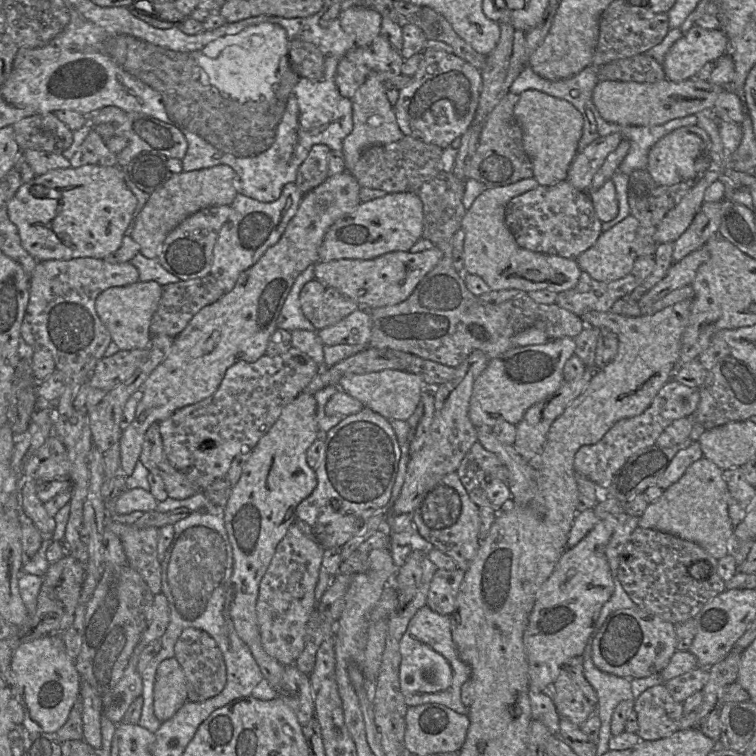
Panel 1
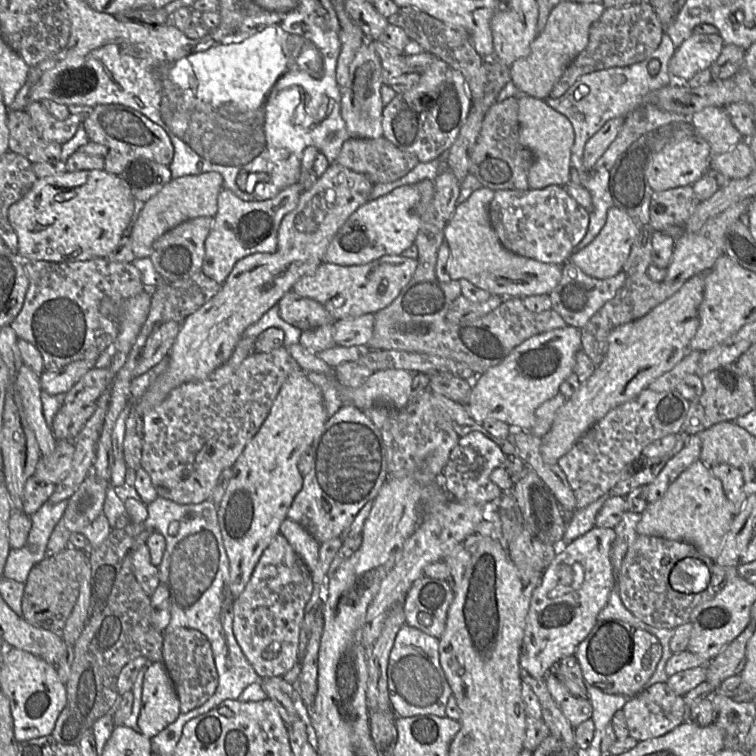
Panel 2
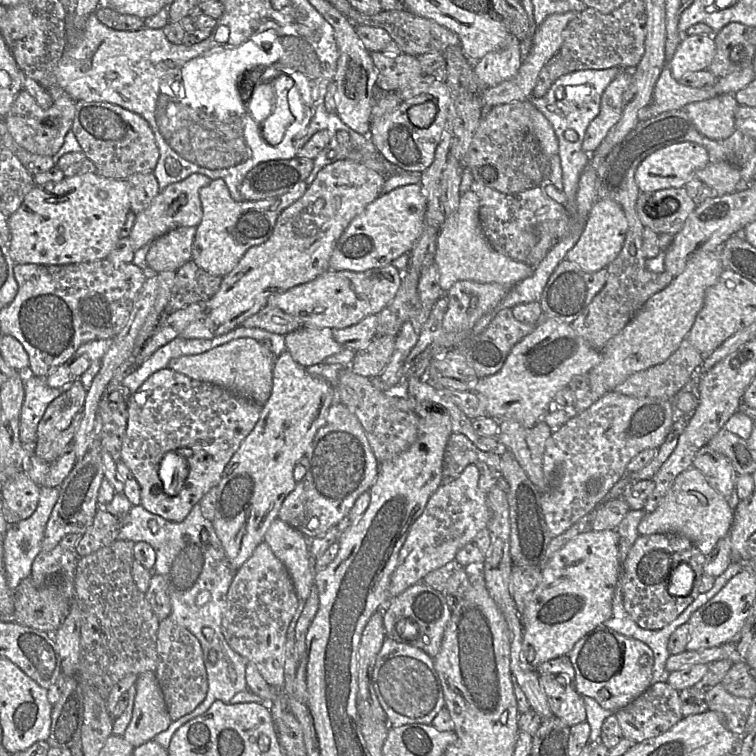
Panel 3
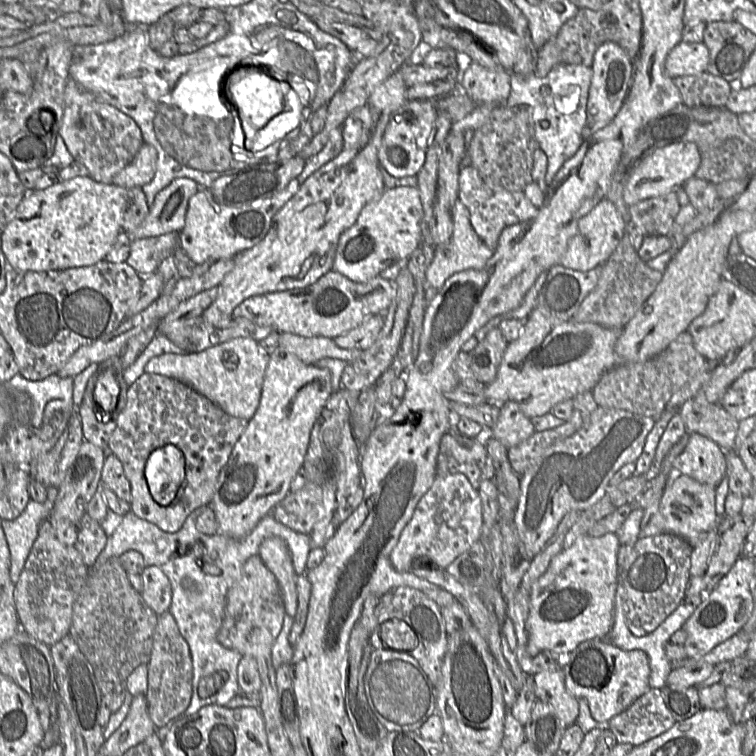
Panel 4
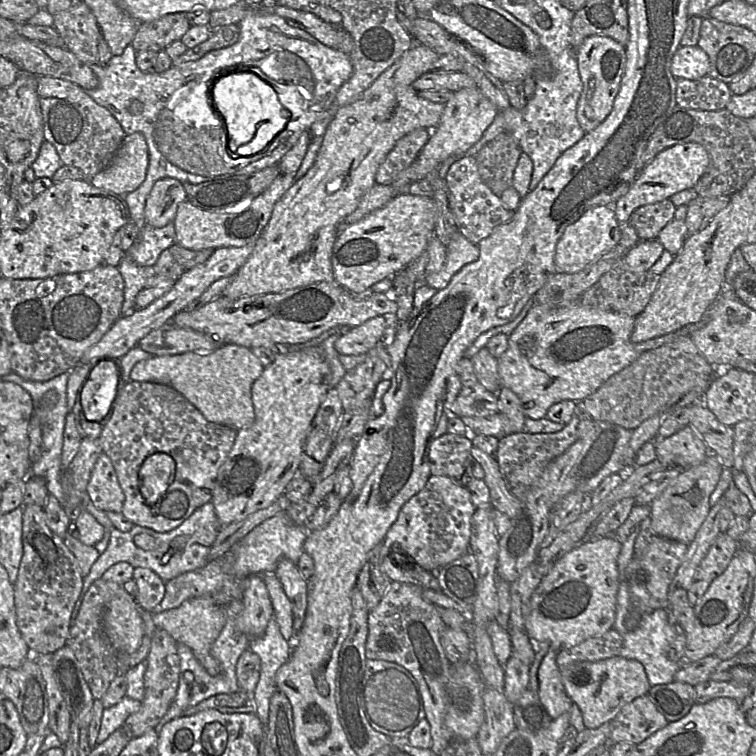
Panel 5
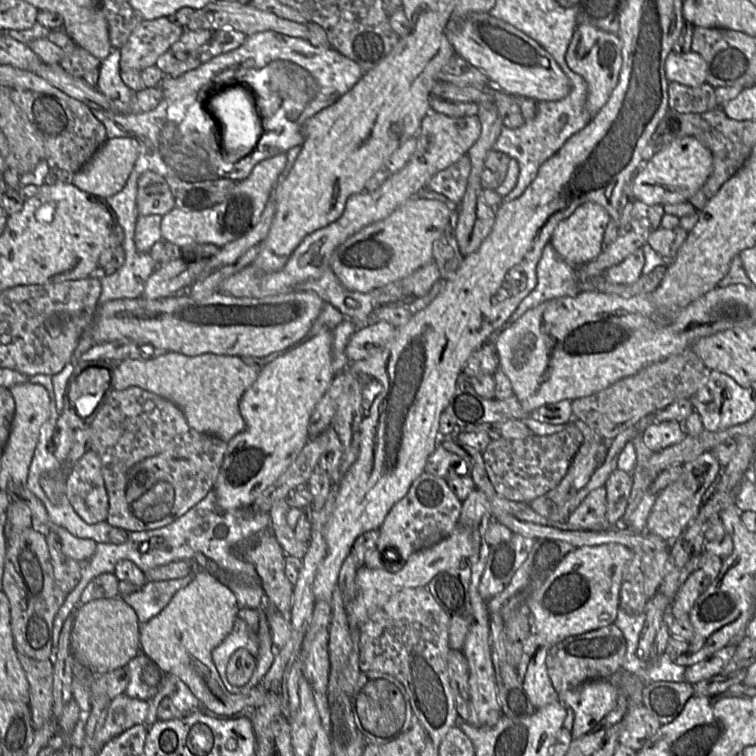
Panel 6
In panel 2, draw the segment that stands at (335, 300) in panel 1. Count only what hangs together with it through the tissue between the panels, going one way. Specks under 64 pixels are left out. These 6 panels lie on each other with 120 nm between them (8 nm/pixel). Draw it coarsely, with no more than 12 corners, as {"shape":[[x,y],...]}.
{"shape":[[292,290],[277,305],[301,331],[334,322],[321,303]]}

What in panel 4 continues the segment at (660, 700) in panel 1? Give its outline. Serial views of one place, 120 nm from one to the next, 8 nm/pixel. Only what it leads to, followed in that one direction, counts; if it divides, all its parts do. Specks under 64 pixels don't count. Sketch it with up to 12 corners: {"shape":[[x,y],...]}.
{"shape":[[649,688],[606,725],[617,743],[640,745],[676,721]]}

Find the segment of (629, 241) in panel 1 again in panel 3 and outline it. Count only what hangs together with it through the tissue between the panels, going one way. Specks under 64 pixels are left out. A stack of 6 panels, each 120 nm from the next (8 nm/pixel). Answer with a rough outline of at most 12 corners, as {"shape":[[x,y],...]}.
{"shape":[[599,200],[566,260],[606,269],[628,232],[623,209]]}

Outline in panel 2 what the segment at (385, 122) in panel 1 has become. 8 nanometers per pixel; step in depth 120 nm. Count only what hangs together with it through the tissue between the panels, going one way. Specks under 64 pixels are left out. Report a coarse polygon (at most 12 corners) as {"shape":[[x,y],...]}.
{"shape":[[365,41],[340,111],[350,138],[383,137],[380,59]]}

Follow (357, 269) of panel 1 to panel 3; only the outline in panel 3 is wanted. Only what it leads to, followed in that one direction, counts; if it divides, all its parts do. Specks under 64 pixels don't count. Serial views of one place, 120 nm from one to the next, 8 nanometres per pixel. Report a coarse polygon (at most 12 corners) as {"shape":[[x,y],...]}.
{"shape":[[391,264],[329,269],[266,306],[303,327],[347,328],[397,293]]}

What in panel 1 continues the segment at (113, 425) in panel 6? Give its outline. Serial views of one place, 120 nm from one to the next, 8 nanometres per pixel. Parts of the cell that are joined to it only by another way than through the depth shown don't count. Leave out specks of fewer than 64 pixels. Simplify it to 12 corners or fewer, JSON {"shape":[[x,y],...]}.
{"shape":[[294,347],[227,369],[159,422],[204,492],[322,368]]}

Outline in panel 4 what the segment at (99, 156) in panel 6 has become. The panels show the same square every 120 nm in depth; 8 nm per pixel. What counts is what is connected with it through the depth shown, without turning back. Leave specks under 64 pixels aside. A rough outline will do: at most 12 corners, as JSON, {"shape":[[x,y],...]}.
{"shape":[[144,143],[132,162],[113,177],[126,189],[154,177],[156,149]]}

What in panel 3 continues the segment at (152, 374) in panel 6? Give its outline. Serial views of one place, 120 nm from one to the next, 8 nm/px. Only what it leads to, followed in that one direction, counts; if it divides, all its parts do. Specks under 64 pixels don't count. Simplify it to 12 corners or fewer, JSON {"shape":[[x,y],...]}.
{"shape":[[238,338],[168,368],[263,406],[275,356]]}

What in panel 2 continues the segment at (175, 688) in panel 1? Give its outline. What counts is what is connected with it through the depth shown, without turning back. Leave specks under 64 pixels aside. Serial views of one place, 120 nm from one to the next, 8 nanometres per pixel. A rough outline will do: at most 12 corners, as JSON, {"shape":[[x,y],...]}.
{"shape":[[162,661],[145,675],[139,732],[152,739],[180,715]]}

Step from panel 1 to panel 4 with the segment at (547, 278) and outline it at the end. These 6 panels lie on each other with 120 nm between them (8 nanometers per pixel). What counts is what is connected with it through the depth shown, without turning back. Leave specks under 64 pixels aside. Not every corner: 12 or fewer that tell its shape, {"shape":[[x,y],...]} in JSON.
{"shape":[[457,198],[453,231],[425,273],[439,290],[455,273],[483,269],[493,255]]}

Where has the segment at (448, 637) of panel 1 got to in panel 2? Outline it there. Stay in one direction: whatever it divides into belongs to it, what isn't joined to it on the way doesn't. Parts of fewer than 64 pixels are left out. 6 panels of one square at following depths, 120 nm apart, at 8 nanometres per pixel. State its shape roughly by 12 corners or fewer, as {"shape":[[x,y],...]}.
{"shape":[[404,624],[389,654],[397,717],[446,716],[440,639]]}

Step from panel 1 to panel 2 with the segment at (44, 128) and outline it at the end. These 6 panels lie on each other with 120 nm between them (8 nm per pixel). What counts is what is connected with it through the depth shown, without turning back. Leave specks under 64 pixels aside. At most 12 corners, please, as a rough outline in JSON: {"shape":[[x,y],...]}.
{"shape":[[8,111],[9,150],[32,164],[60,160],[25,111]]}

